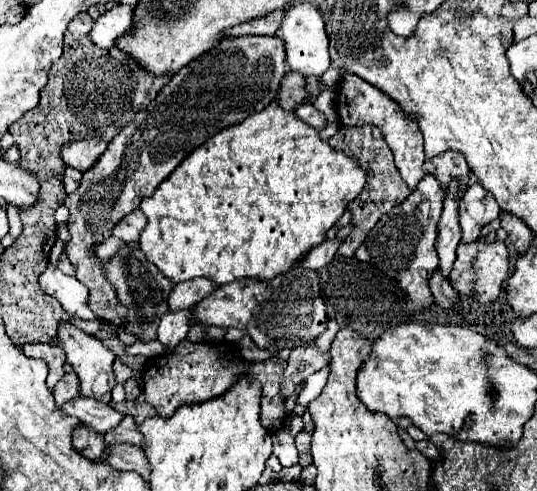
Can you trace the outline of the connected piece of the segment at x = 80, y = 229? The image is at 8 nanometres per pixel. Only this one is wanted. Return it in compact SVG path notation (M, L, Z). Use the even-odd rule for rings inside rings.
M225 38L217 50L181 68L163 86L161 94L107 144L101 158L83 174L79 188L63 198L63 206L69 208L69 242L65 244L65 254L75 266L79 282L89 288L89 308L101 322L125 328L127 308L119 302L115 286L105 276L107 262L93 248L105 242L119 220L131 214L143 196L151 196L189 152L225 126L237 124L273 102L285 74L287 62L281 38Z

